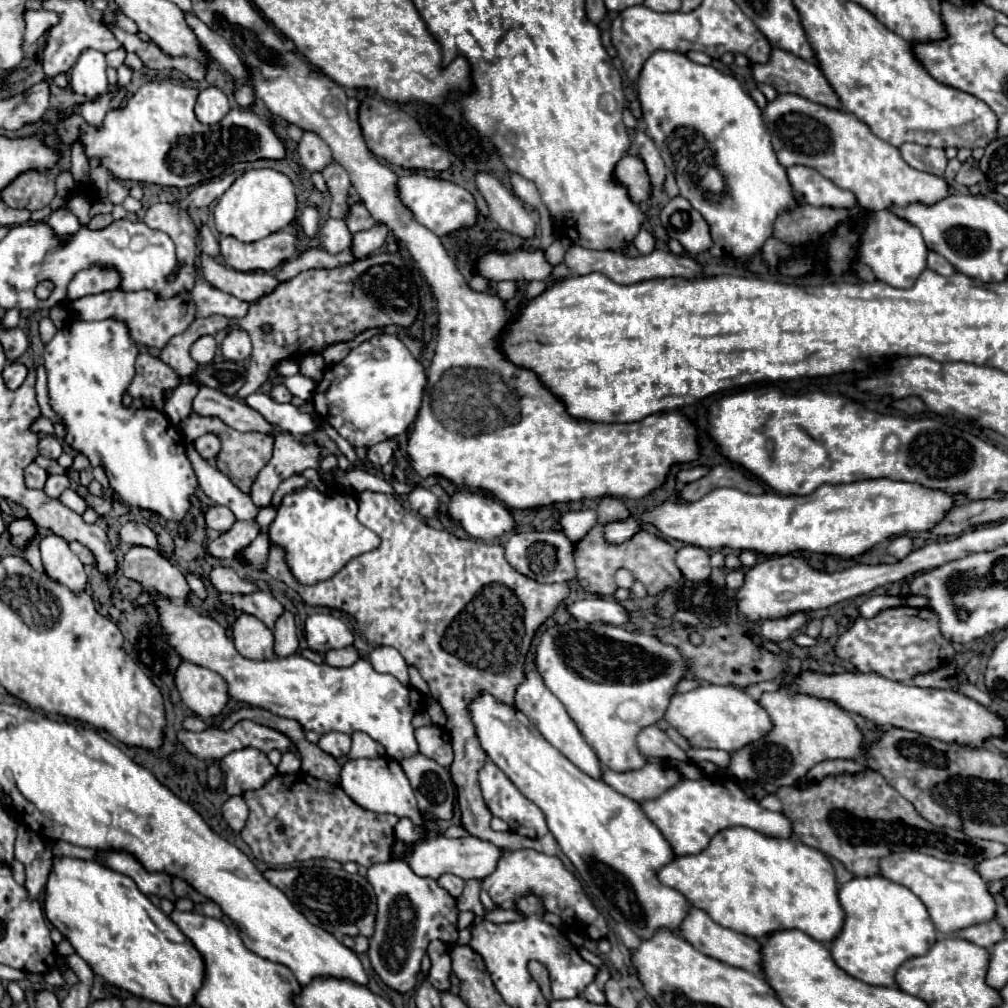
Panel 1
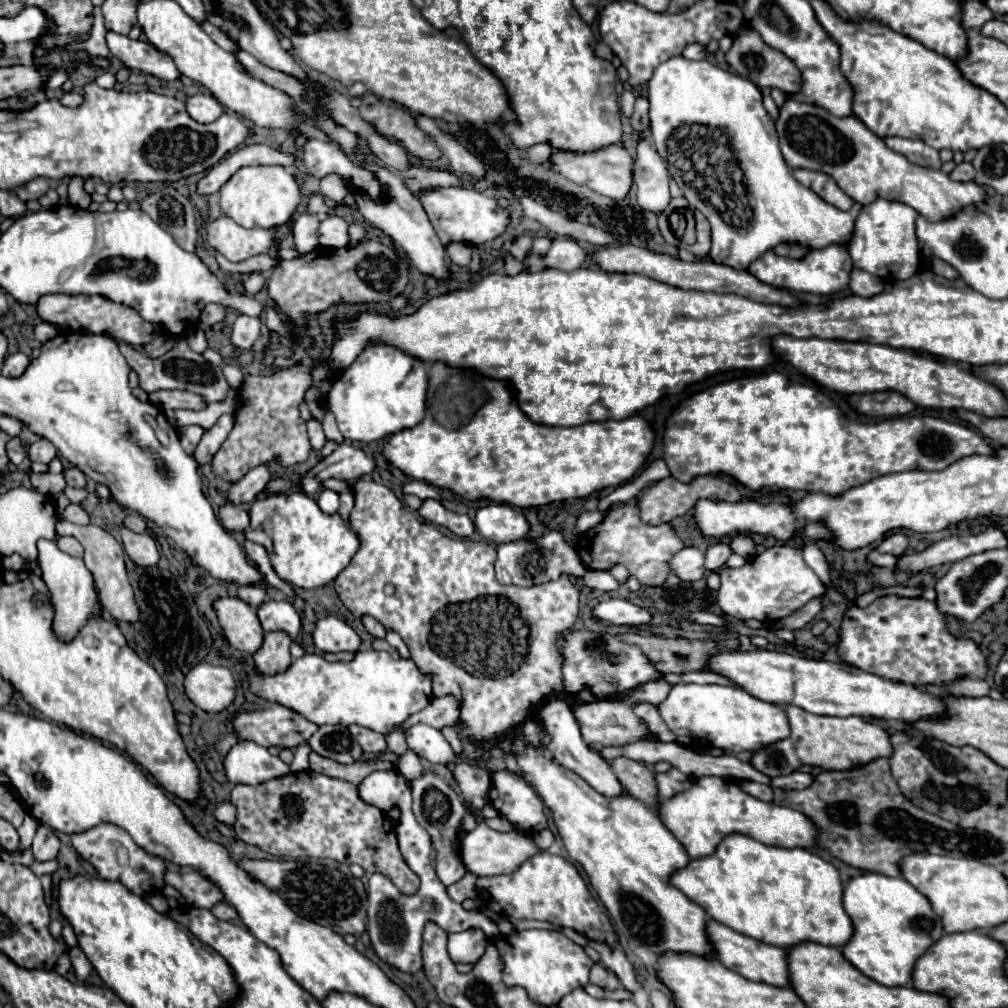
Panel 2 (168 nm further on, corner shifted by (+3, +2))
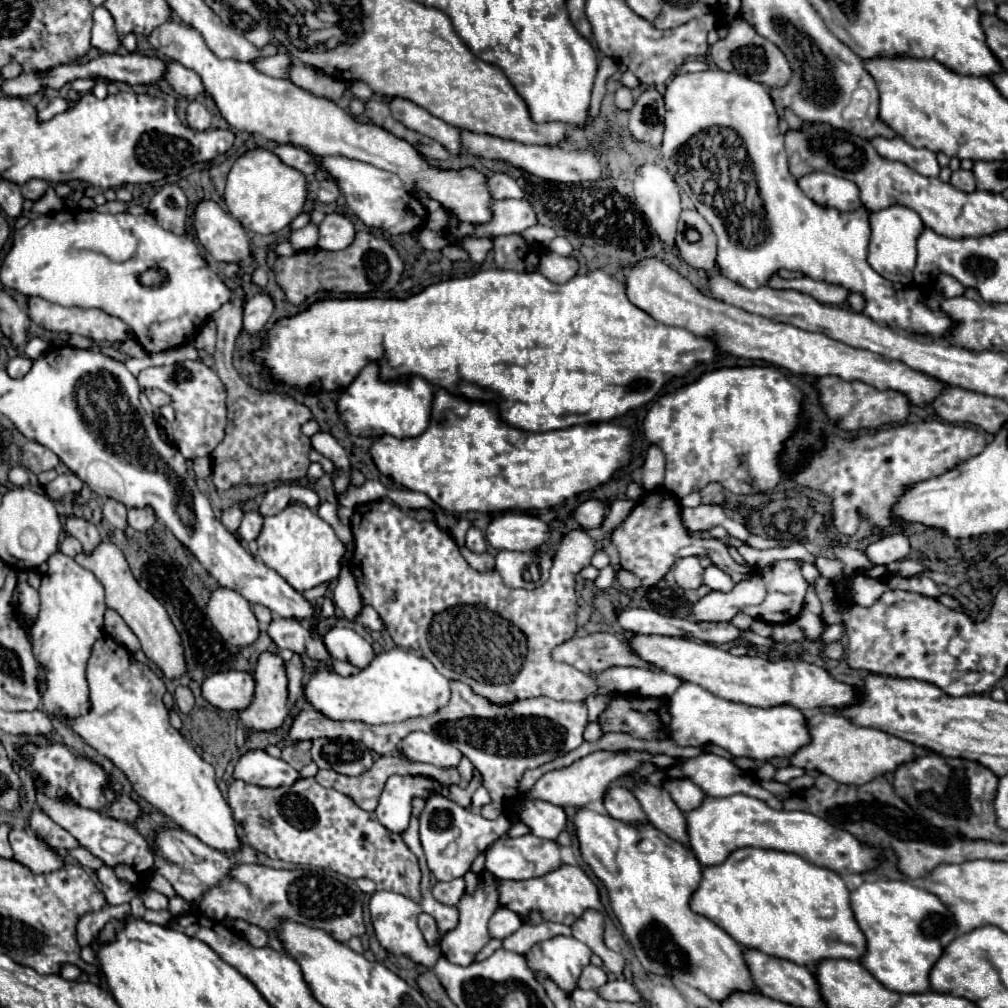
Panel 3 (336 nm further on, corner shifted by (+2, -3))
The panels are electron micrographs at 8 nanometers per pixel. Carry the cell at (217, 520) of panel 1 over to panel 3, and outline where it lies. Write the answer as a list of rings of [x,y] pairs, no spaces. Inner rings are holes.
[[[245,512],[243,516],[243,522],[241,526],[237,528],[237,534],[243,542],[251,542],[257,538],[259,530],[261,530],[261,524],[263,524],[263,516],[259,512]]]

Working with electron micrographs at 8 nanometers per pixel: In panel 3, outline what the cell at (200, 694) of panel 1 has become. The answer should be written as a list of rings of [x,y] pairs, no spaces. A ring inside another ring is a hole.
[[[219,672],[203,680],[201,696],[219,710],[245,710],[253,698],[253,676],[247,672]]]

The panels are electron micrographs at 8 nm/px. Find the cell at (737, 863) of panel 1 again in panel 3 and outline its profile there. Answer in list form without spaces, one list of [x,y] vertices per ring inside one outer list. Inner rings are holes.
[[[739,848],[731,852],[723,864],[703,868],[703,878],[691,896],[691,910],[715,922],[745,948],[757,948],[809,968],[823,958],[859,960],[865,952],[865,936],[851,912],[849,890],[843,878],[829,868],[809,864],[797,854],[763,848]]]

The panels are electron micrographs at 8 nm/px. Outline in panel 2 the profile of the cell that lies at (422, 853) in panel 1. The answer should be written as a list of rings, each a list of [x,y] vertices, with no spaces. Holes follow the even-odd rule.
[[[472,807],[470,813],[476,819],[476,827],[462,837],[462,861],[464,861],[464,865],[466,865],[468,871],[472,871],[476,875],[502,875],[502,873],[512,873],[524,861],[528,861],[530,857],[534,857],[540,851],[540,847],[532,841],[532,837],[528,833],[516,831],[516,829],[514,831],[508,831],[508,833],[494,831],[494,829],[490,829],[486,825],[480,809]]]

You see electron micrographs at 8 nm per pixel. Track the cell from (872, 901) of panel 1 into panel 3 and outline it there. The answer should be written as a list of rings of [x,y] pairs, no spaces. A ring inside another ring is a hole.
[[[875,880],[875,882],[863,882],[857,890],[851,892],[851,910],[855,914],[855,920],[861,928],[861,932],[867,938],[867,950],[861,956],[861,964],[889,990],[901,992],[901,994],[917,994],[925,992],[929,988],[929,970],[941,956],[943,948],[957,936],[955,918],[951,912],[941,904],[941,900],[923,890],[917,888],[905,880]]]

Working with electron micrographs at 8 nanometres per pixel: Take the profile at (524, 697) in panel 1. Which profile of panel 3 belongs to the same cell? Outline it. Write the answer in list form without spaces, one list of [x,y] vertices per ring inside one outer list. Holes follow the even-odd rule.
[[[613,786],[607,790],[607,794],[603,796],[603,806],[609,816],[623,820],[623,822],[645,822],[647,820],[633,792],[621,786]]]

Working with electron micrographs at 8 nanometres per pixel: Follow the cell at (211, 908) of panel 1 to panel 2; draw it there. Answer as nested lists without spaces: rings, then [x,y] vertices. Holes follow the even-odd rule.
[[[226,901],[218,903],[218,905],[212,909],[212,915],[216,915],[218,919],[224,919],[224,921],[238,919],[238,913],[236,913],[236,909],[234,909],[230,903],[226,903]]]

